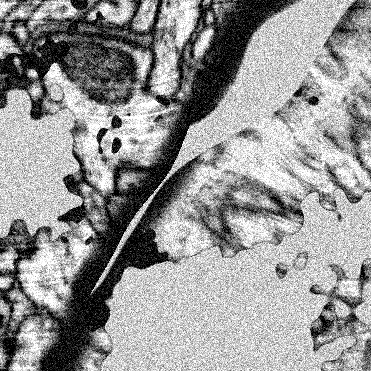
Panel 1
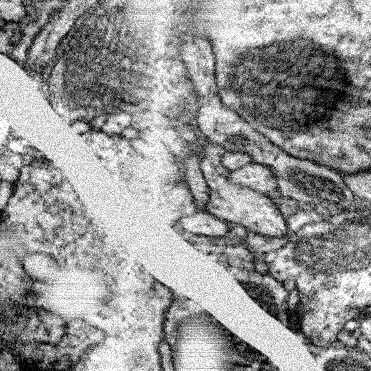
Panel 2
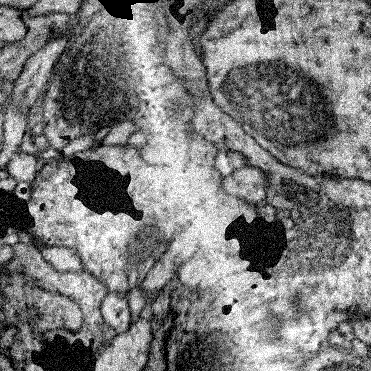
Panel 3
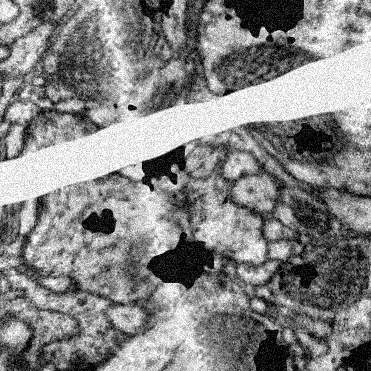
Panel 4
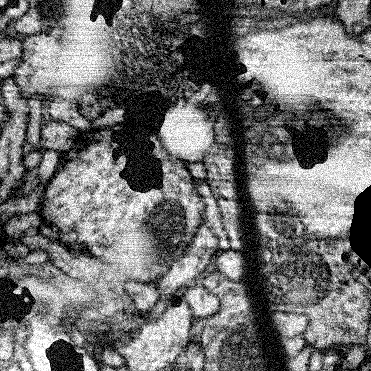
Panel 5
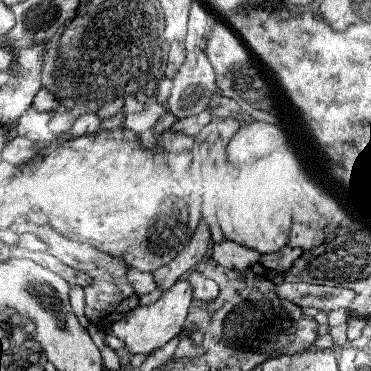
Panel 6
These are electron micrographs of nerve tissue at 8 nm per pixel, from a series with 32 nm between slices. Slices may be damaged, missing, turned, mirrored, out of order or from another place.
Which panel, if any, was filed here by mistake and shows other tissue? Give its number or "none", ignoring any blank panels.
1

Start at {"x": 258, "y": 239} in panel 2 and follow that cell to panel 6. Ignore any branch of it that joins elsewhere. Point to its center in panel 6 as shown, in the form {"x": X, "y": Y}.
{"x": 279, "y": 262}

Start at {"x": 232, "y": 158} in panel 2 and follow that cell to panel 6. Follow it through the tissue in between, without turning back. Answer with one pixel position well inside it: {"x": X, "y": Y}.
{"x": 257, "y": 139}

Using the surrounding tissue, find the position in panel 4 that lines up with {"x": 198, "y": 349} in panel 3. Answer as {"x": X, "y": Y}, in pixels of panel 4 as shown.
{"x": 218, "y": 326}

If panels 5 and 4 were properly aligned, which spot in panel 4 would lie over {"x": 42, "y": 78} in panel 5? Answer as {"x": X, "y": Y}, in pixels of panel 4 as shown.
{"x": 22, "y": 71}

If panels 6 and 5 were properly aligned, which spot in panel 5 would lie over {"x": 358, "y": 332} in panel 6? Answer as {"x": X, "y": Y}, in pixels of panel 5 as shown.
{"x": 319, "y": 363}

